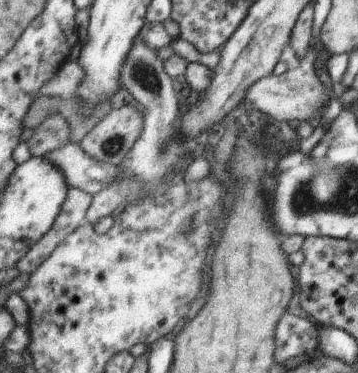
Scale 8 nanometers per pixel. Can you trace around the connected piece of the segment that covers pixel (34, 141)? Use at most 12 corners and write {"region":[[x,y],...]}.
{"region":[[49,116],[32,134],[32,156],[72,143],[69,121]]}

